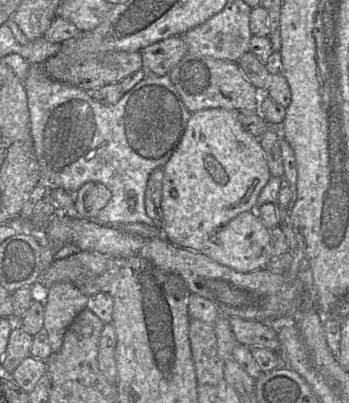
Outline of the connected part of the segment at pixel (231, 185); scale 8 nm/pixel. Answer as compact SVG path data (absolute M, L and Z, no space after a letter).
M209 108L191 114L179 145L163 166L162 228L165 239L193 251L204 251L206 241L239 214L256 211L262 188L272 176L259 138L247 132L237 118L237 111Z

